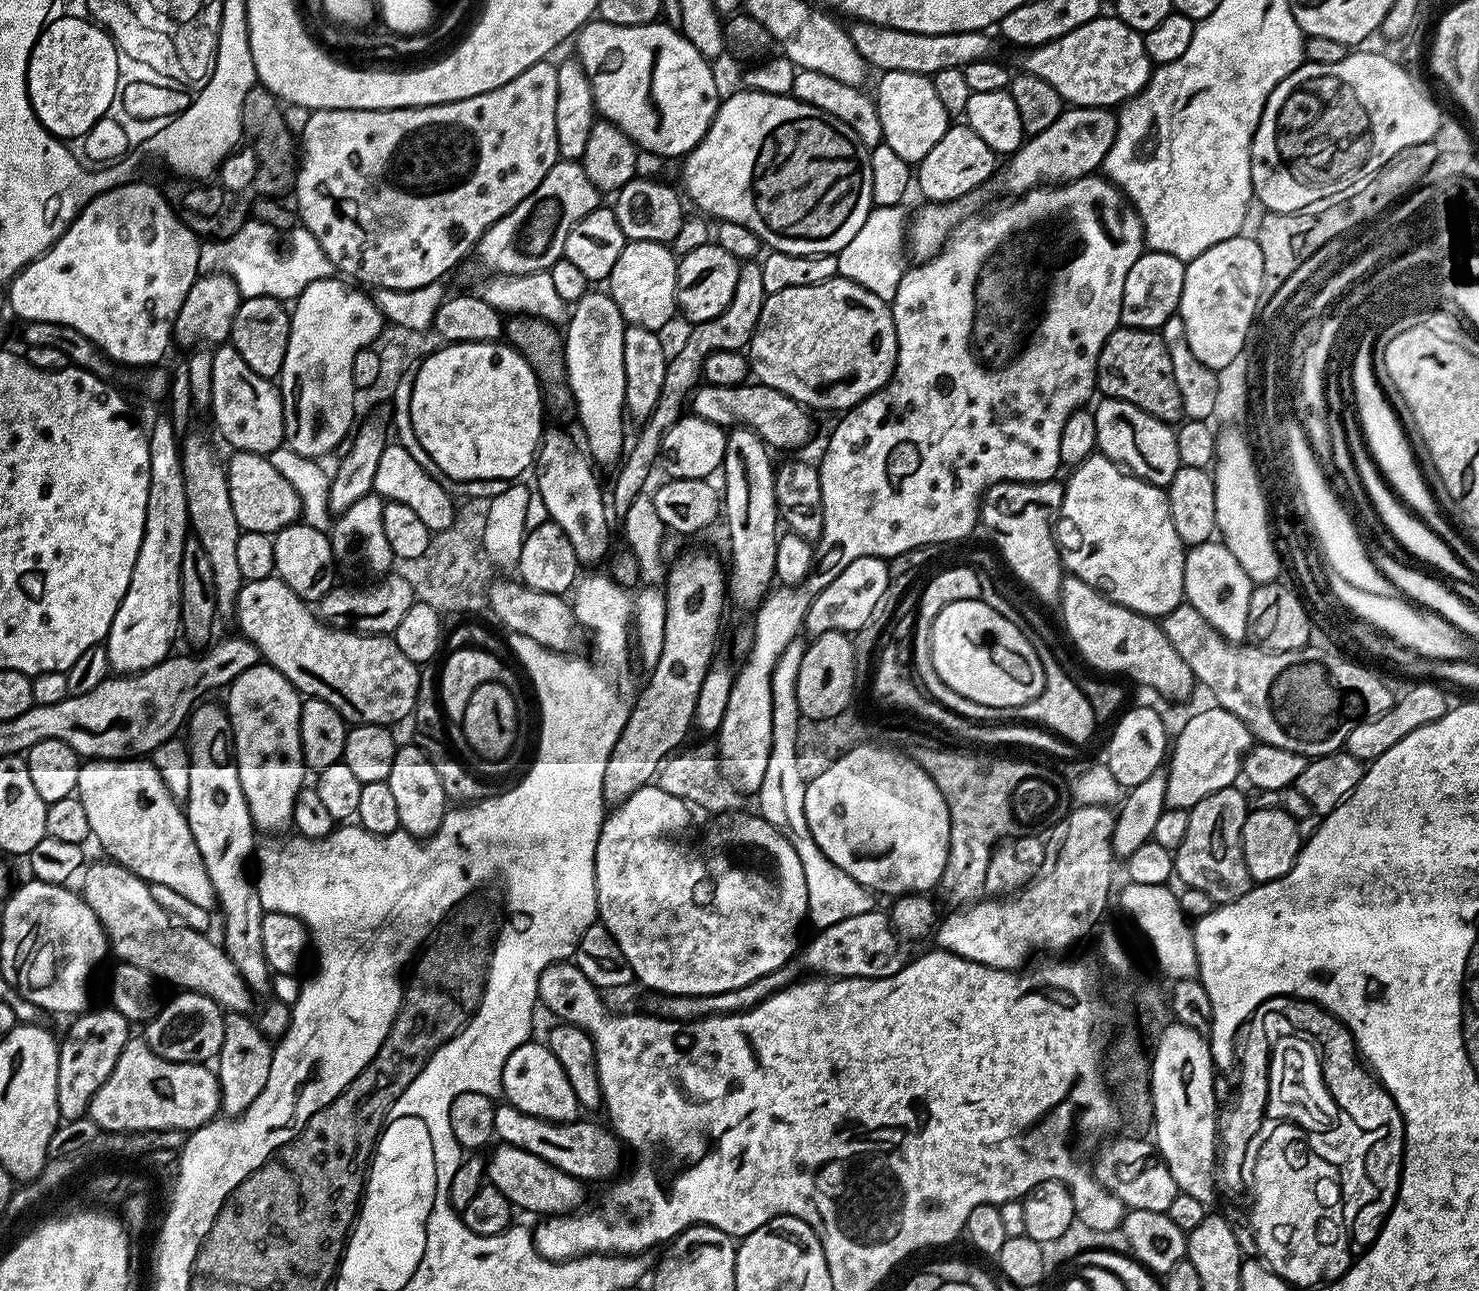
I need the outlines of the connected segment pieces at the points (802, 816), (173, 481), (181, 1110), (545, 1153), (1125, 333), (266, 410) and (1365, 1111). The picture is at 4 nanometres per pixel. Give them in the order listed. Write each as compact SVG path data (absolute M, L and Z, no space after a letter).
M793 642L790 646L786 646L786 650L780 656L780 661L776 663L776 672L772 676L772 705L774 706L774 722L772 723L773 747L770 750L769 767L766 770L766 778L762 778L758 799L760 799L761 808L759 808L759 811L762 813L764 820L770 822L770 826L777 828L790 842L790 846L794 846L794 854L798 854L798 862L802 862L802 874L806 874L807 919L810 921L810 924L812 920L813 929L819 930L826 926L834 926L834 922L842 922L842 918L854 918L854 914L866 914L873 911L874 904L872 904L872 899L874 899L874 896L869 889L863 888L854 878L850 878L850 874L846 874L846 870L834 866L834 862L830 862L830 858L826 858L826 854L822 854L818 842L814 842L814 838L806 826L806 806L804 805L806 802L806 790L804 789L806 781L798 770L798 754L796 753L798 726L802 719L798 710L796 683L798 682L798 666L802 666L804 650L805 645L803 643Z
M162 414L146 432L150 450L150 490L146 494L146 522L142 534L142 546L130 574L130 586L114 614L114 622L108 631L108 667L116 674L144 672L158 662L167 660L173 651L172 643L178 640L180 632L180 571L182 554L190 539L188 523L188 503L186 502L186 482L182 478L182 458L180 457L181 437L176 434L168 414Z
M129 1038L126 1046L122 1046L122 1054L118 1054L118 1062L114 1062L114 1070L110 1070L110 1078L102 1082L98 1094L90 1102L86 1113L87 1119L93 1120L105 1133L114 1132L165 1132L178 1130L188 1134L204 1124L211 1124L221 1111L220 1080L215 1071L207 1063L183 1064L170 1062L154 1050L142 1038Z
M504 1102L497 1107L494 1114L495 1139L530 1154L538 1154L538 1158L550 1162L550 1166L575 1176L581 1182L600 1180L603 1176L615 1177L621 1171L621 1141L607 1127L599 1128L584 1119L577 1118L571 1124L556 1124L553 1120L543 1120L520 1112L512 1104Z
M1119 327L1106 338L1102 354L1096 363L1096 386L1109 400L1125 400L1164 423L1175 425L1184 416L1182 397L1178 395L1178 382L1174 382L1174 366L1170 366L1170 354L1164 345L1164 337L1159 331L1147 328Z
M225 342L213 351L214 358L214 390L210 405L210 413L216 419L216 428L220 436L229 444L229 449L238 452L259 452L269 454L285 443L284 439L284 404L280 400L280 389L269 377L254 374L250 366L242 359L242 354Z
M1274 996L1270 1000L1265 1000L1262 1008L1271 1017L1279 1016L1281 1022L1284 1023L1281 1025L1285 1029L1318 1038L1324 1051L1325 1076L1328 1085L1331 1085L1332 1092L1336 1093L1336 1099L1339 1100L1340 1107L1346 1110L1346 1114L1351 1113L1356 1120L1358 1118L1360 1120L1382 1120L1382 1130L1388 1130L1388 1136L1382 1138L1380 1144L1372 1152L1372 1154L1376 1154L1376 1158L1374 1160L1370 1158L1370 1164L1368 1164L1372 1178L1376 1180L1378 1188L1382 1188L1384 1204L1378 1204L1378 1208L1370 1208L1370 1212L1366 1212L1366 1216L1364 1216L1366 1222L1362 1218L1344 1220L1349 1241L1353 1245L1373 1244L1378 1238L1380 1227L1384 1225L1384 1220L1388 1217L1389 1210L1396 1204L1397 1194L1400 1193L1400 1169L1404 1162L1404 1117L1401 1116L1394 1098L1385 1090L1384 1085L1376 1079L1375 1075L1371 1071L1365 1070L1359 1063L1357 1063L1358 1065L1352 1064L1353 1053L1351 1051L1349 1051L1350 1053L1334 1052L1336 1044L1324 1032L1341 1031L1342 1025L1325 1008L1321 1008L1312 1000L1298 1000L1291 996Z

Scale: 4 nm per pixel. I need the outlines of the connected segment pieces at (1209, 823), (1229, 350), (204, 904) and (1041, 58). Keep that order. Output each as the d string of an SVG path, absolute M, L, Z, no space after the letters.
M1236 786L1223 788L1195 804L1188 814L1190 826L1186 826L1186 838L1182 838L1182 842L1174 849L1174 872L1178 880L1180 876L1182 883L1189 884L1194 891L1201 892L1204 896L1209 896L1211 903L1216 906L1234 902L1254 887L1254 882L1246 870L1242 850L1242 826L1248 817L1250 803L1248 804L1247 798L1238 789Z
M1248 234L1226 238L1226 242L1202 250L1198 258L1185 263L1178 314L1186 326L1186 342L1202 366L1223 370L1241 359L1248 320L1260 307L1266 292L1264 284L1262 250Z
M89 759L81 763L78 770L75 795L79 796L86 810L86 818L90 821L91 839L97 840L104 847L104 852L108 855L105 857L109 861L121 864L138 879L148 881L149 885L166 886L169 890L182 894L182 898L194 902L194 906L205 910L217 907L214 882L210 882L210 874L206 874L198 842L194 842L194 834L190 834L185 809L170 794L166 782L162 782L162 774L158 774L151 759Z
M1115 14L1096 16L1090 22L1086 22L1086 26L1078 26L1078 30L1062 34L1062 38L1054 38L1050 42L1027 49L1023 56L1023 71L1027 75L1042 78L1042 82L1050 82L1050 86L1058 90L1065 105L1078 108L1115 109L1148 87L1148 80L1154 71L1152 59L1146 54L1143 35L1126 26L1126 22L1122 22Z

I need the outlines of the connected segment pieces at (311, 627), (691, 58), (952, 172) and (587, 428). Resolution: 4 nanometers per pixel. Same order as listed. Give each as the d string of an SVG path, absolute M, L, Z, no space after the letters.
M273 574L266 578L249 580L240 587L236 599L235 623L240 623L239 635L245 636L258 646L261 657L273 668L277 668L296 688L308 698L325 700L338 710L345 721L353 725L382 724L396 726L399 720L413 715L418 698L420 668L402 650L398 650L391 635L369 636L362 632L349 632L348 629L324 623L315 611L286 582Z
M593 18L576 33L574 43L576 43L577 52L575 52L575 55L578 57L582 67L586 70L588 81L592 87L597 113L614 126L621 128L622 131L631 138L632 143L636 145L637 149L652 151L654 154L667 158L676 158L674 156L683 158L694 150L694 146L698 146L698 142L702 142L702 138L706 134L710 122L716 116L718 109L720 109L722 91L720 92L719 86L716 85L716 76L712 73L711 66L708 65L711 64L709 57L702 55L701 52L684 37L683 32L671 28L663 22L639 24L638 26L622 26L621 24L611 24L605 20Z
M956 122L946 130L946 134L942 134L942 138L938 138L938 146L934 146L934 150L930 150L930 154L920 160L914 180L918 188L920 184L925 201L957 200L970 194L970 190L987 185L991 176L993 179L998 168L996 160L997 153L992 152L990 146L986 146L986 142L982 142L982 138L978 138L978 134L974 134L967 123Z
M589 290L581 300L577 300L566 320L568 332L564 339L565 366L568 370L568 384L576 399L575 419L580 419L584 431L583 443L589 457L597 465L612 464L621 459L626 452L624 444L624 416L626 417L626 366L623 365L623 332L626 322L607 291Z

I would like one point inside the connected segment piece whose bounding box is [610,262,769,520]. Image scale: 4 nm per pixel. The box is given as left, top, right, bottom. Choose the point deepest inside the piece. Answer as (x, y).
(732, 331)

